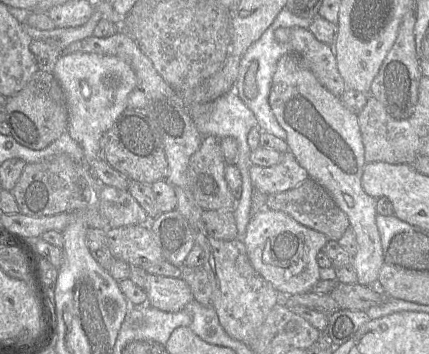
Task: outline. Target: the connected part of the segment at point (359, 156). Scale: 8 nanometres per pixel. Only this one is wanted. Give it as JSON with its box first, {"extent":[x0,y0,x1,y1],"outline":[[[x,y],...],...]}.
{"extent":[268,53,385,287],"outline":[[[293,53],[278,60],[268,102],[277,122],[286,132],[288,151],[307,171],[309,178],[321,185],[346,214],[357,240],[357,252],[352,257],[357,284],[370,287],[378,279],[385,256],[375,221],[377,199],[369,196],[361,185],[366,161],[358,114],[347,109],[340,98],[329,92]]]}

